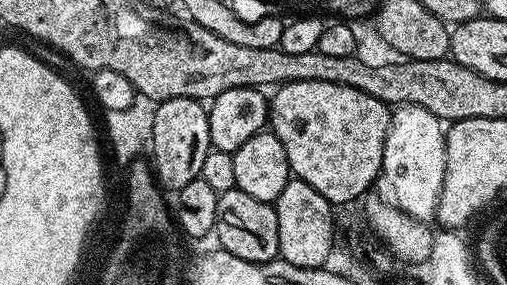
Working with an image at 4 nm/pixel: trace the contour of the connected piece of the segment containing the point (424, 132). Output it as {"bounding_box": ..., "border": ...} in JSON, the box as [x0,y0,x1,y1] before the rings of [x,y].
{"bounding_box":[382,106,447,223],"border":[[[420,106],[394,107],[389,132],[385,136],[385,148],[383,149],[382,177],[387,178],[391,190],[395,193],[393,202],[408,216],[423,223],[430,223],[437,215],[440,196],[443,193],[445,164],[447,163],[446,129],[442,119],[433,116],[428,109]]]}

